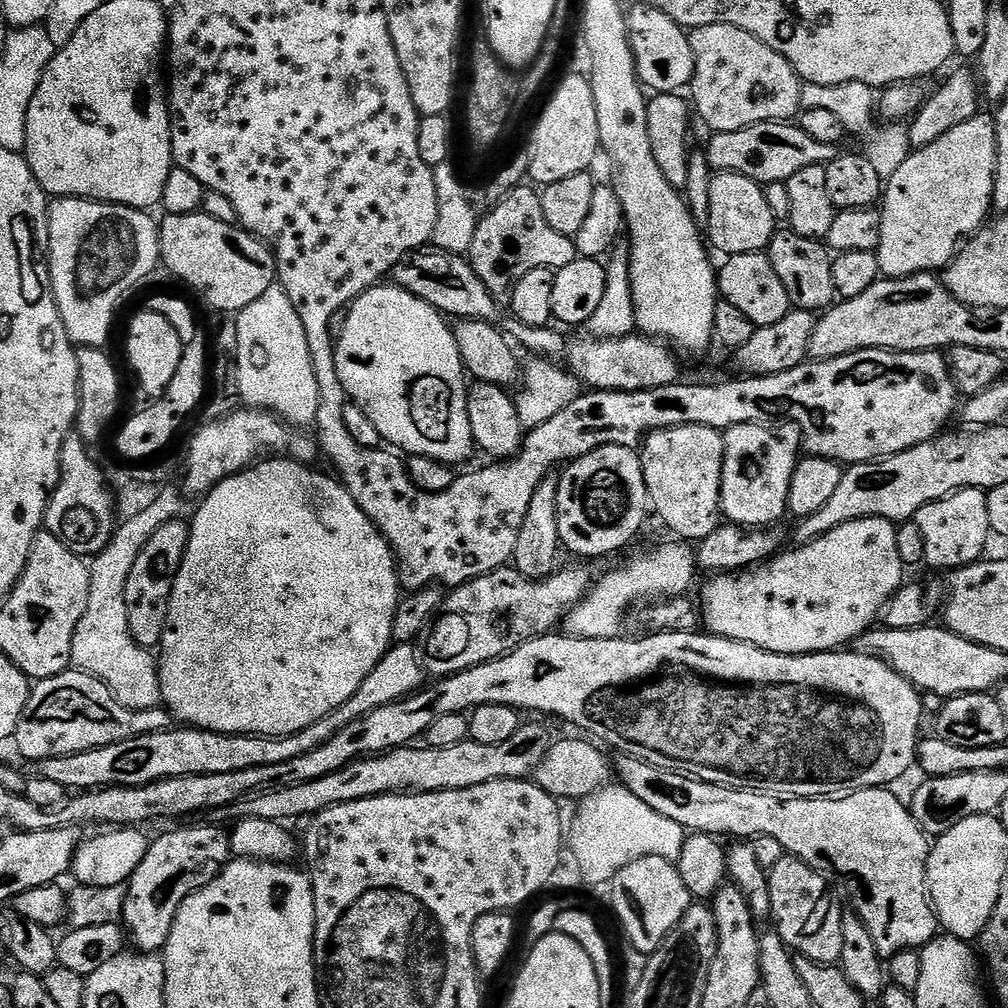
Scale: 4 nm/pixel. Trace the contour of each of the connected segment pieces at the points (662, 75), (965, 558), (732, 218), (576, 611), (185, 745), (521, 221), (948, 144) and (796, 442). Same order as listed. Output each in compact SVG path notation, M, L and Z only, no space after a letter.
M646 2L636 4L627 13L628 41L632 44L632 57L636 74L645 89L657 92L675 92L687 89L694 74L694 50L688 41L689 33L680 27L670 14L662 14Z
M964 488L960 492L950 494L946 498L930 502L926 506L922 506L922 510L916 512L914 523L918 526L918 530L922 530L922 539L926 546L924 564L927 567L955 570L964 568L967 564L974 564L985 555L984 547L988 544L988 536L990 537L988 497L985 489Z
M716 172L712 176L706 240L713 249L716 247L721 252L721 257L764 252L777 231L776 215L766 203L766 194L758 181L737 172Z
M688 542L660 544L653 552L644 552L633 560L625 562L621 568L608 572L597 579L588 589L587 596L570 609L562 621L567 635L577 636L579 640L615 640L624 628L624 615L631 604L652 602L657 598L671 598L691 593L692 583L696 580L698 565L696 550Z
M396 644L389 648L378 666L374 666L374 670L366 674L366 682L362 682L362 686L358 686L358 690L354 690L354 694L350 694L350 698L342 702L338 710L330 710L326 718L318 718L318 722L294 734L243 736L233 732L206 732L202 728L173 726L163 732L142 734L138 738L114 742L110 746L94 750L82 750L78 754L30 760L27 761L26 772L29 777L37 776L47 778L49 782L58 782L58 786L65 790L137 788L156 780L169 780L190 774L230 774L234 770L250 770L250 766L270 766L286 762L290 758L299 758L301 754L330 742L330 738L334 738L338 730L370 714L370 710L378 710L378 706L386 706L419 692L425 683L426 668L417 649L416 652L414 649L412 644Z
M532 186L516 187L493 209L479 217L474 242L466 256L478 278L482 278L486 290L490 290L498 302L511 301L514 286L525 274L530 274L530 270L569 264L578 258L575 239L558 234L558 230L550 227L546 214L542 214L540 192Z
M977 114L970 118L970 122L962 122L962 126L946 130L946 134L942 134L936 142L930 142L930 146L912 151L906 162L902 162L902 166L898 166L898 170L894 170L892 177L883 185L882 203L878 208L880 241L875 250L881 277L901 280L919 272L932 274L943 270L956 257L964 241L985 227L988 212L993 211L996 122L991 115L984 115Z
M780 422L775 426L767 423L739 424L727 429L723 437L724 465L720 491L723 519L746 529L779 525L776 523L788 512L790 478L802 456L800 427L791 422Z

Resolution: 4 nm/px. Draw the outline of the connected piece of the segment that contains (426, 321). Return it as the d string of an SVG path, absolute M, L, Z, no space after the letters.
M384 282L363 292L349 307L345 329L336 346L336 373L342 378L344 393L374 422L381 441L408 456L425 456L444 464L459 465L459 460L474 452L464 359L456 345L455 331L434 306L414 294Z

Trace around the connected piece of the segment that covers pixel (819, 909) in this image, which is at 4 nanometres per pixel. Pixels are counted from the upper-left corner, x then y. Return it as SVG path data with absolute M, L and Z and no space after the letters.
M785 854L778 866L767 869L772 903L772 920L785 944L793 953L819 964L835 965L842 954L842 922L845 913L828 885L829 877L815 872L796 856Z

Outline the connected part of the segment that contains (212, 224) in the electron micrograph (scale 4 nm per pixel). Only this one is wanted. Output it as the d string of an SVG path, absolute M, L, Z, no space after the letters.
M203 210L194 214L181 216L165 215L159 221L160 229L160 259L163 267L168 267L184 284L189 284L196 292L204 295L204 300L212 308L217 308L224 314L238 314L250 302L258 302L266 290L277 283L276 253L263 240L244 231L236 224L218 222L218 218L210 218Z

